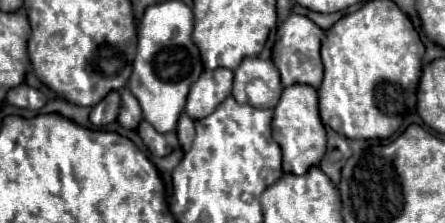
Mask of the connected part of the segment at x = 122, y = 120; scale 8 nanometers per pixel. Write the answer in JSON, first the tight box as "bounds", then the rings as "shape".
{"bounds":[117,92,141,130],"shape":[[[131,92],[121,94],[121,112],[117,116],[117,122],[125,130],[137,130],[137,126],[141,122],[141,106],[135,100],[135,96],[131,96]]]}

